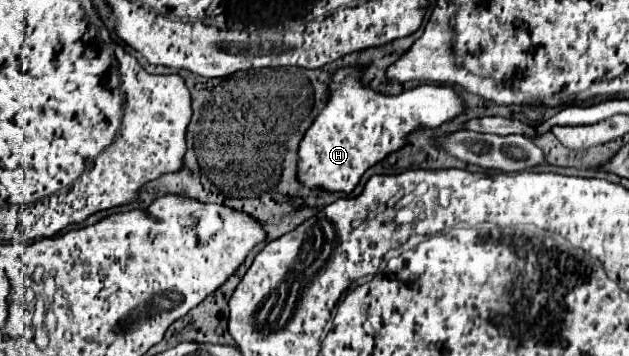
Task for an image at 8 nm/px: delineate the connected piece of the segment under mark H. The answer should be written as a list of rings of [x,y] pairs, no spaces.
[[[343,67],[331,77],[327,103],[299,143],[297,179],[309,189],[353,193],[369,167],[407,145],[411,131],[437,129],[465,109],[451,87],[419,85],[399,95],[383,95],[361,85],[361,71],[361,67]]]

